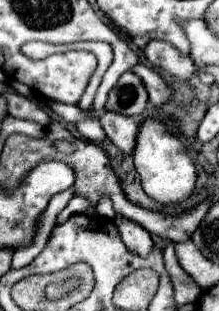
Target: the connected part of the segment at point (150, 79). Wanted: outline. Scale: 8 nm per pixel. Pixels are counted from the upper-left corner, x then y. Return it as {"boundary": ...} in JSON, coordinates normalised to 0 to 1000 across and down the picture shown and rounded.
{"boundary":[[[635,203],[607,222],[607,235],[626,235],[653,254],[662,280],[671,280],[671,299],[680,299],[680,325],[699,338],[744,338],[790,312],[790,280],[717,228],[699,228],[689,215]]]}

